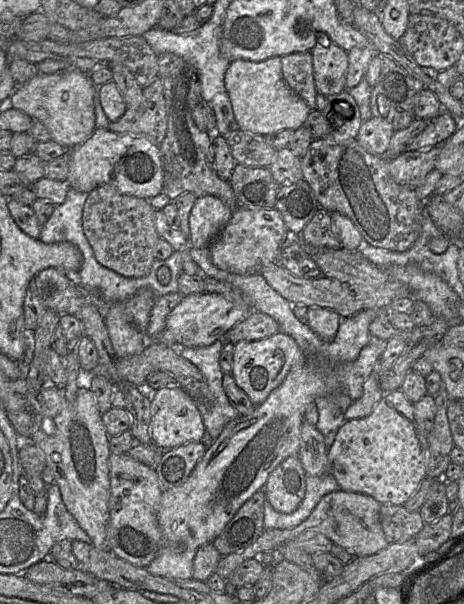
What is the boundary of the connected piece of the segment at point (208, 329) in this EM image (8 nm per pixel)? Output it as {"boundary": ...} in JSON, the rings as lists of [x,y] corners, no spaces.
{"boundary":[[[204,292],[185,295],[182,301],[170,312],[164,329],[164,337],[176,347],[202,347],[223,339],[225,333],[242,321],[251,311],[236,307],[218,293]]]}

